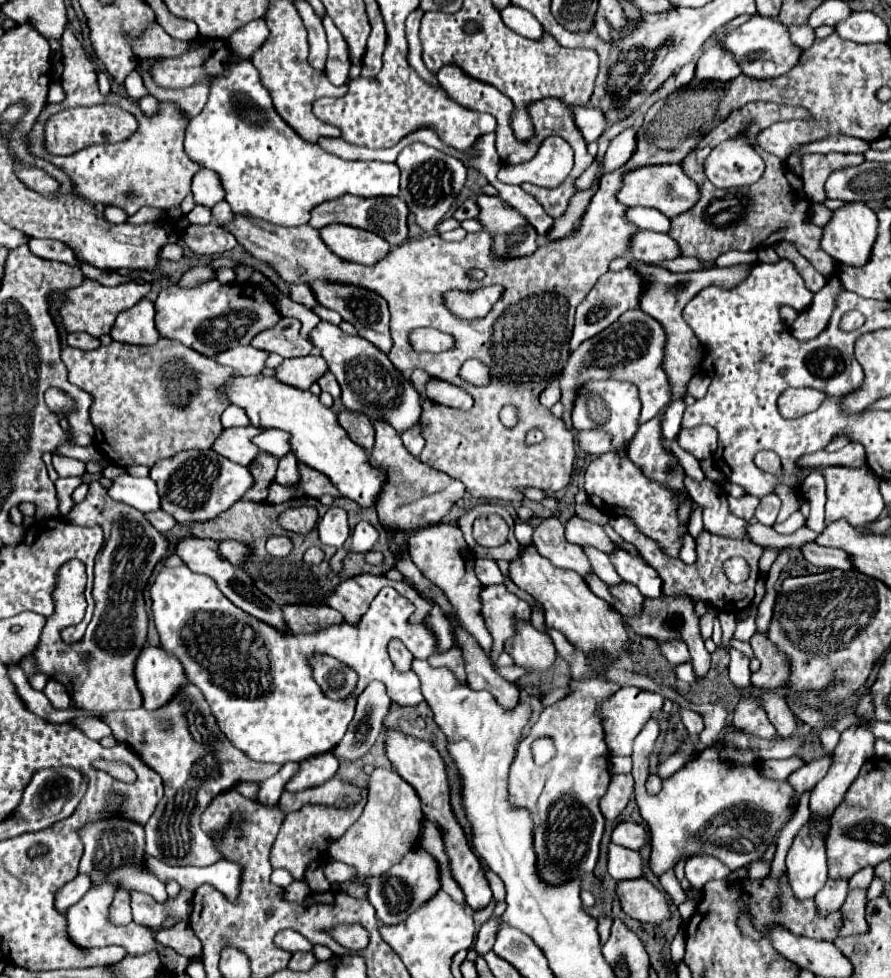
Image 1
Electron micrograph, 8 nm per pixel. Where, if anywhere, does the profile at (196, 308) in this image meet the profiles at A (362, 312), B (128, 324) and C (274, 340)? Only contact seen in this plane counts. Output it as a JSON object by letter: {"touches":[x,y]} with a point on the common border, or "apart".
{"A":"apart","B":{"touches":[154,321]},"C":{"touches":[266,328]}}

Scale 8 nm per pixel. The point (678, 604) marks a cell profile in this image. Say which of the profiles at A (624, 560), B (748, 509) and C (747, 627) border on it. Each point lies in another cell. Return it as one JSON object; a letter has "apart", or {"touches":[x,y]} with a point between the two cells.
{"A":{"touches":[653,598]},"B":"apart","C":"apart"}

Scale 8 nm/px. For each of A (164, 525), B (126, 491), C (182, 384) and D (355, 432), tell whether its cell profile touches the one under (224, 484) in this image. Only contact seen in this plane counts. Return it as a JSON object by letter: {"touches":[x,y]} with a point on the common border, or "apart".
{"A":{"touches":[169,514]},"B":{"touches":[156,489]},"C":{"touches":[179,451]},"D":"apart"}

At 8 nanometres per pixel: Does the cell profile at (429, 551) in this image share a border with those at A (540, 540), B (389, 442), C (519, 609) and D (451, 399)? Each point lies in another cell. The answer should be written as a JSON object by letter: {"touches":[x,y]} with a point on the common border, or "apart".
{"A":"apart","B":{"touches":[424,525]},"C":{"touches":[484,622]},"D":"apart"}

